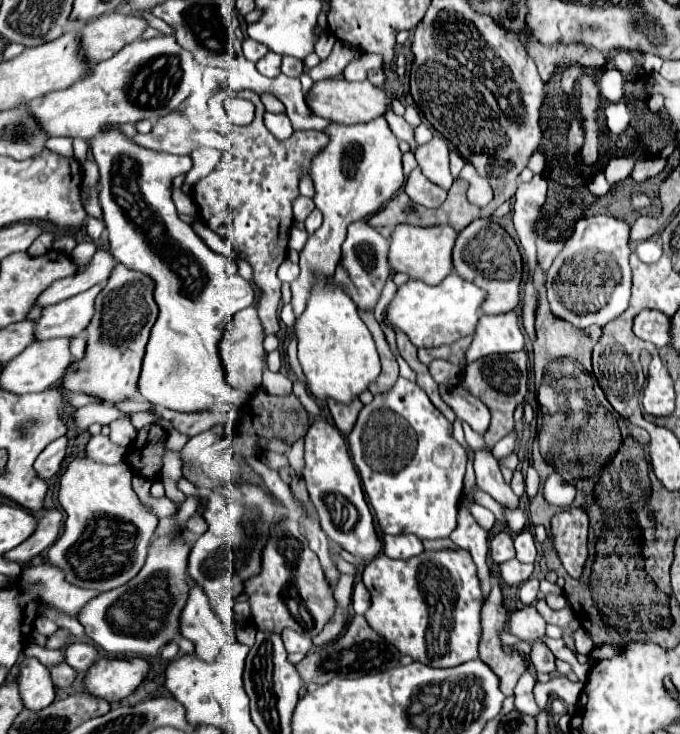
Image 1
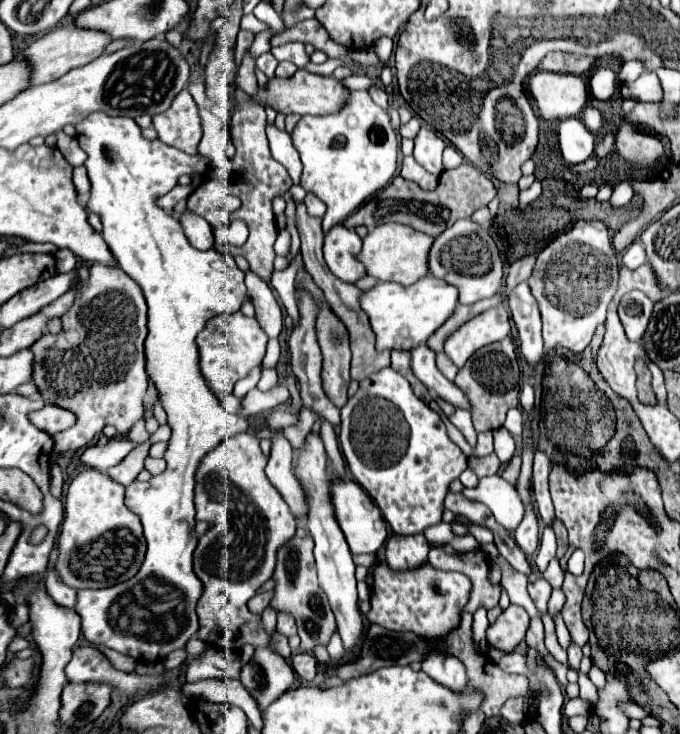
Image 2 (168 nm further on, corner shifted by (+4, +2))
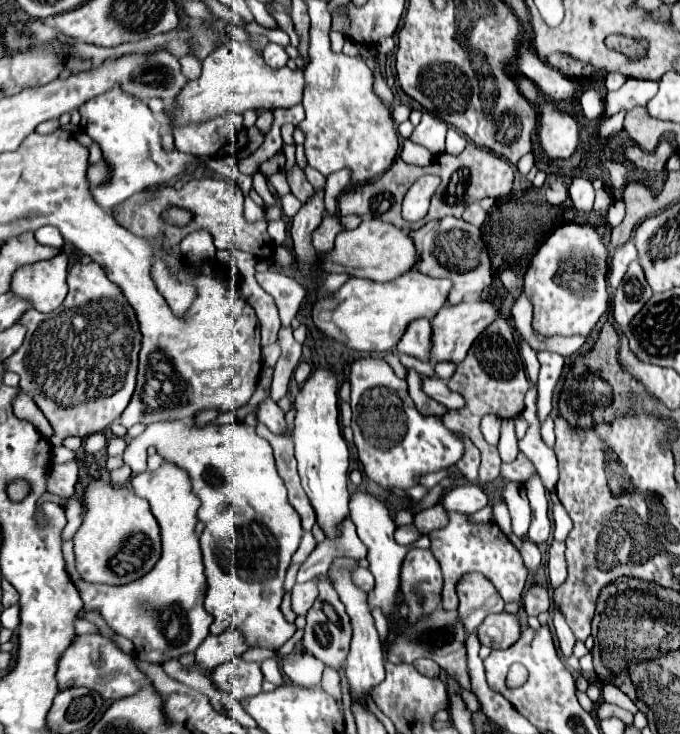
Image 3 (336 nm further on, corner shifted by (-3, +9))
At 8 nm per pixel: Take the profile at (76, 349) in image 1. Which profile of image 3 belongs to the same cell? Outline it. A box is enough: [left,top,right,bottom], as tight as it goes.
[11,254,67,312]

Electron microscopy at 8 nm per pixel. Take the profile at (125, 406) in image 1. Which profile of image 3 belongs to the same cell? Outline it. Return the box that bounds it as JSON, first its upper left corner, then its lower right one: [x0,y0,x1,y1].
[125,420,303,652]

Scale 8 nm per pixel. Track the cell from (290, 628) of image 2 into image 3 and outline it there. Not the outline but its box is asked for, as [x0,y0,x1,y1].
[291,580,317,616]

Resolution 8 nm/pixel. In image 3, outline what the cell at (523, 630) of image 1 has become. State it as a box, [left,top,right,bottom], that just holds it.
[477,612,521,648]

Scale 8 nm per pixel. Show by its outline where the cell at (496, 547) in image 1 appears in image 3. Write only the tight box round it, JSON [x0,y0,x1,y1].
[443,484,489,514]

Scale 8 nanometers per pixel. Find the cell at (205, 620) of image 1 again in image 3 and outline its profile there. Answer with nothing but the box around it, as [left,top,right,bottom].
[209,656,263,702]

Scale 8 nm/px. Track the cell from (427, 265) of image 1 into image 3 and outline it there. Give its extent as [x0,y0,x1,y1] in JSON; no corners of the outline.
[321,220,417,282]

